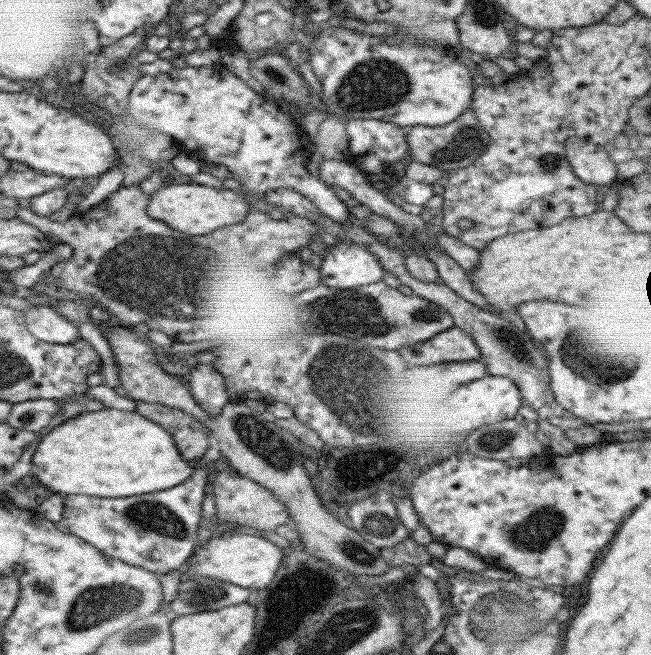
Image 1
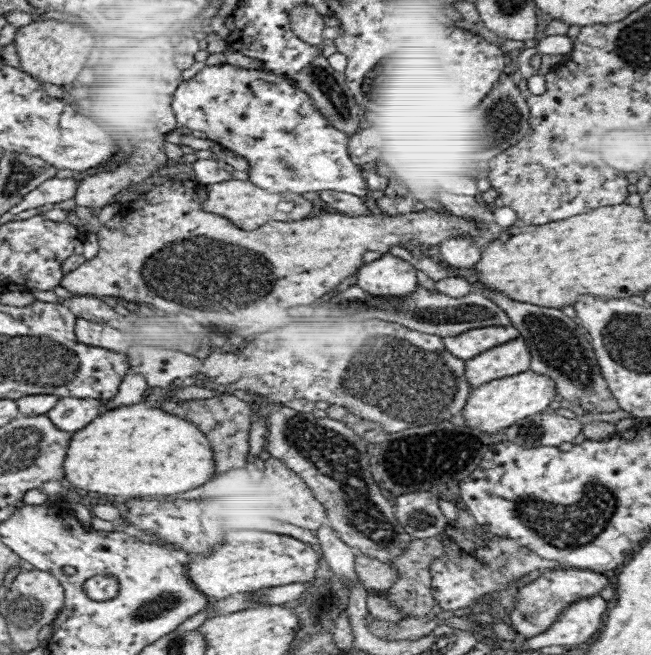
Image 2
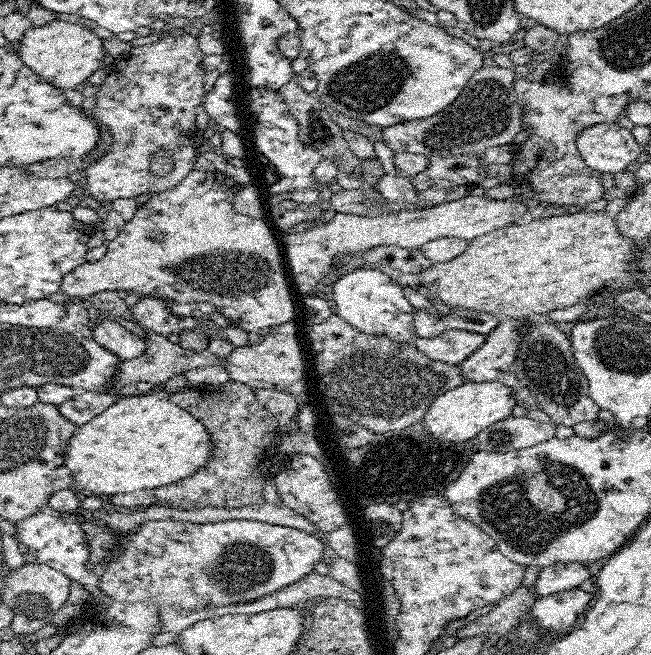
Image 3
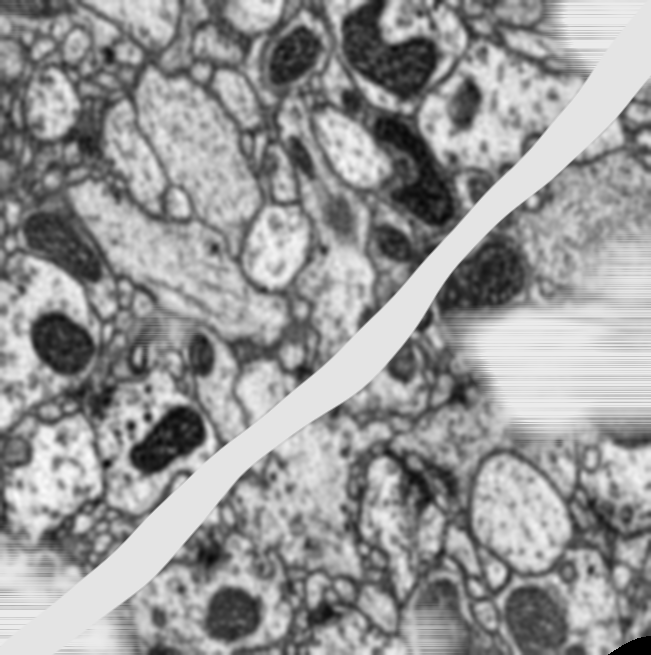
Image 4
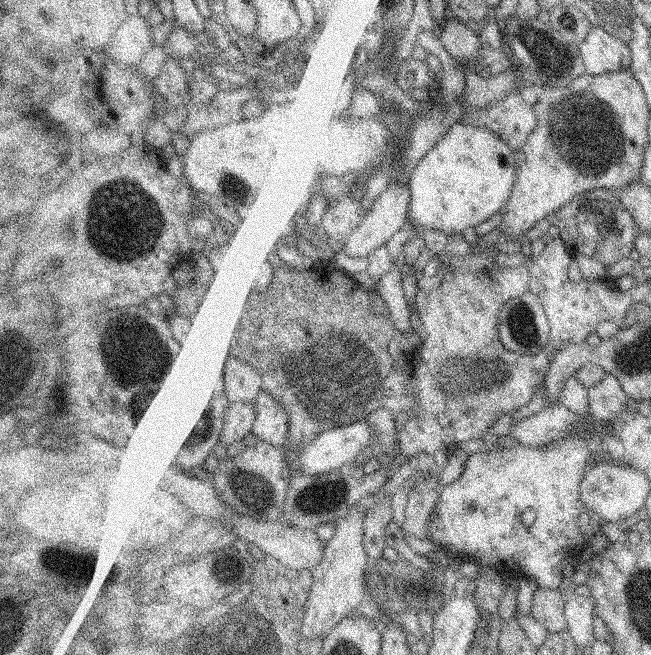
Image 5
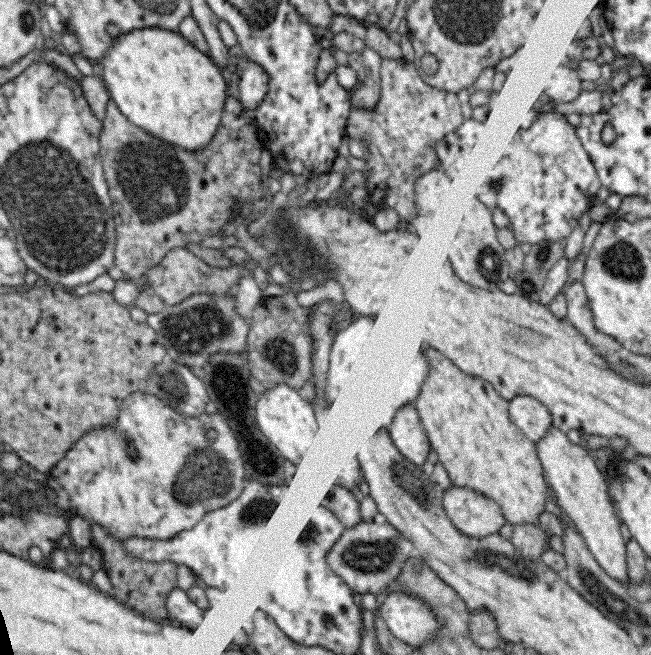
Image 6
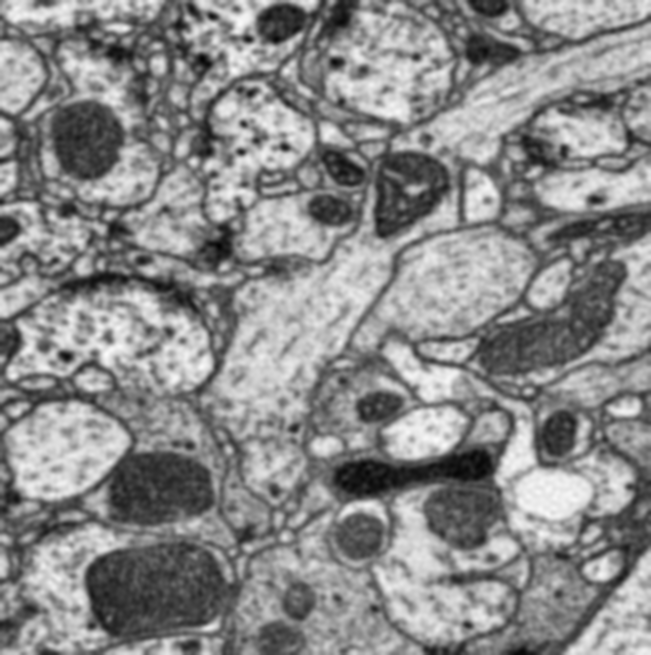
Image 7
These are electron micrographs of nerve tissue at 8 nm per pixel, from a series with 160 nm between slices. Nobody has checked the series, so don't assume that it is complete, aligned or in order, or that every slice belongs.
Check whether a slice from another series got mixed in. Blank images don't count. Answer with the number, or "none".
5

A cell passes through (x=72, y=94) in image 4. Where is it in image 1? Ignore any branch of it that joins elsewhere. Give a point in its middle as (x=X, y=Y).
(x=590, y=164)

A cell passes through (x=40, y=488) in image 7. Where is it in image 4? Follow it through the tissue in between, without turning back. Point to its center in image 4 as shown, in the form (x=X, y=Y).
(x=514, y=508)

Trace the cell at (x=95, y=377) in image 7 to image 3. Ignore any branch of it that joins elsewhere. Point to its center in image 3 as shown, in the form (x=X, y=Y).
(x=109, y=332)

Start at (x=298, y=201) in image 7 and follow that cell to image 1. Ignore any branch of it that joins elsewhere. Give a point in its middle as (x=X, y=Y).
(x=194, y=209)

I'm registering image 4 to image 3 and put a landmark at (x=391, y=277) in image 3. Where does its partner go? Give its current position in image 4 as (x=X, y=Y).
(x=230, y=246)

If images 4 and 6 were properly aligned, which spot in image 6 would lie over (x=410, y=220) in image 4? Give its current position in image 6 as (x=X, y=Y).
(x=257, y=381)

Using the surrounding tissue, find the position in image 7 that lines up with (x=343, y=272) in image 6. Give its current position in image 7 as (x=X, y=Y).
(x=314, y=330)

